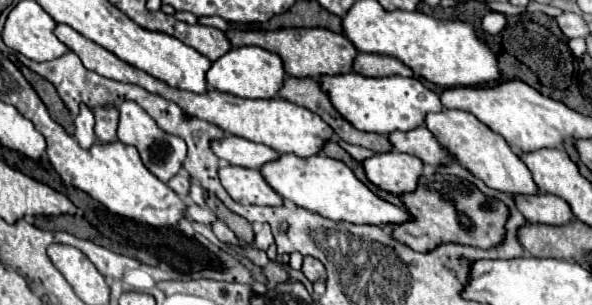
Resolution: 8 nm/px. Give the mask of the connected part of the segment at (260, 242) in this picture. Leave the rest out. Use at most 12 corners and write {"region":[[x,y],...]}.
{"region":[[265,222],[257,226],[255,242],[257,248],[267,250],[273,244],[271,226]]}

